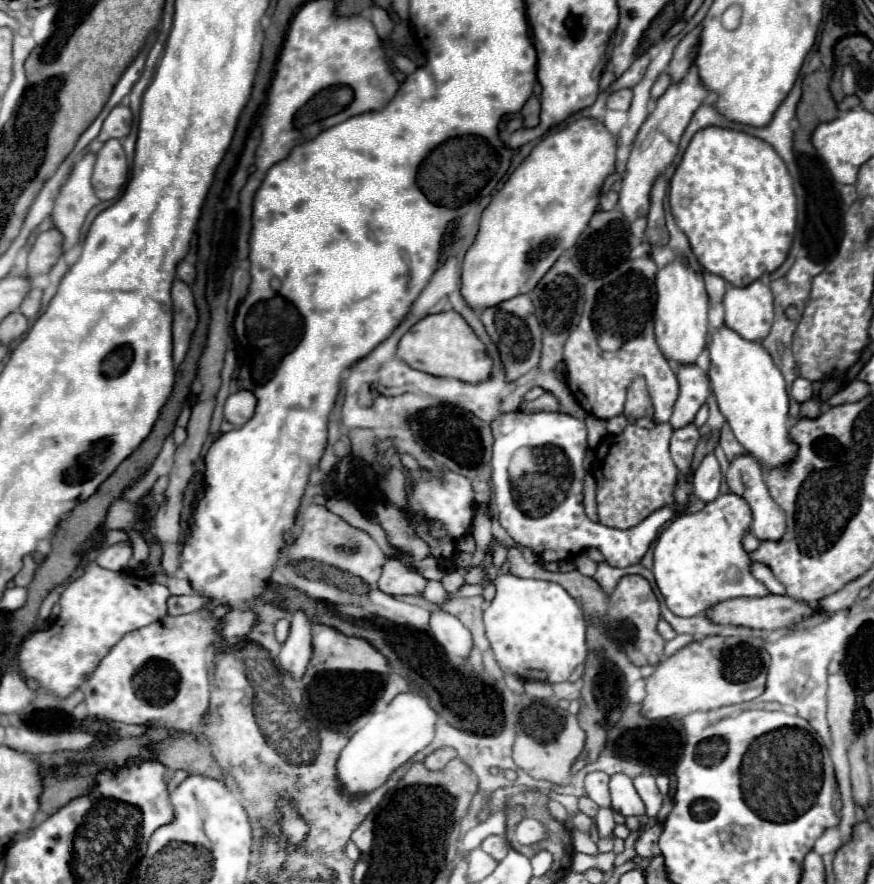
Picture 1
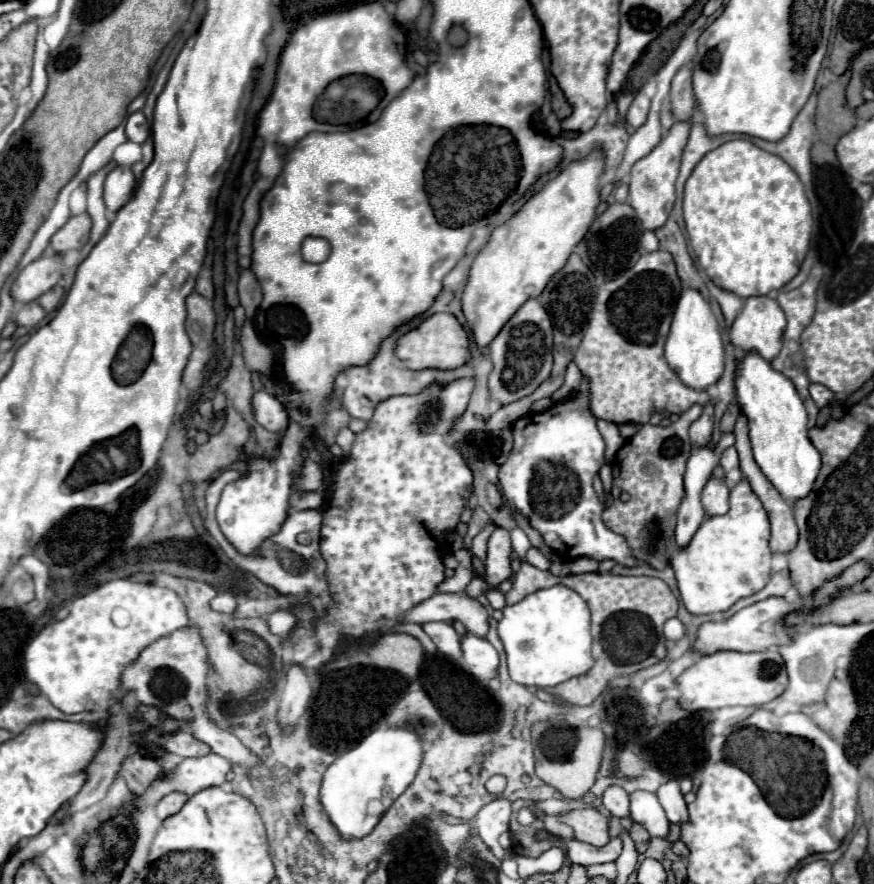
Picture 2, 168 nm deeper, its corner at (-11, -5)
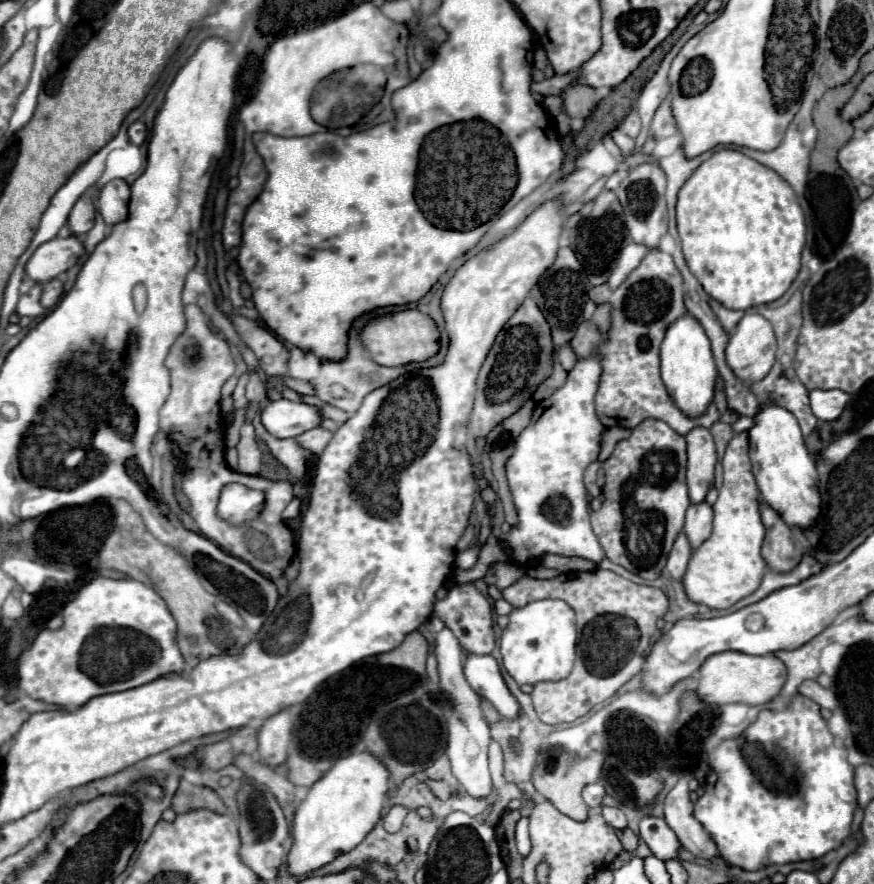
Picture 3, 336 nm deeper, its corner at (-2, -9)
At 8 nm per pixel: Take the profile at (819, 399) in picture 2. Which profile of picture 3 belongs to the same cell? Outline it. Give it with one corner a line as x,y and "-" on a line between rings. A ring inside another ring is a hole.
812,390
810,392
810,406
816,418
830,422
836,420
844,406
848,404
850,394
842,392
842,390

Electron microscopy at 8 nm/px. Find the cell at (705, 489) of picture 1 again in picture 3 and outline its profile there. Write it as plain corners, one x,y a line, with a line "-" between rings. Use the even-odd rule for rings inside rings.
706,502
702,504
692,504
686,512
686,524
684,524
684,534
690,542
690,548
696,550
712,532
712,506

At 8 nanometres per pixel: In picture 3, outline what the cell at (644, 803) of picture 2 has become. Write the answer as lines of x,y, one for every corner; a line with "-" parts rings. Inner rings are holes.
654,816
644,818
640,822
640,834
656,858
660,860
678,858
682,848
680,840
662,818
654,818

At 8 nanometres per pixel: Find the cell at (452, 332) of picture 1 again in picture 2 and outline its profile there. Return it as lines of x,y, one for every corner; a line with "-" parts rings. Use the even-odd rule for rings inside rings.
433,314
427,320
423,320
415,330
401,336
395,354
399,360
405,362
409,370
425,370
425,368
455,370
467,364
467,360
471,358
467,348
467,332
453,314

